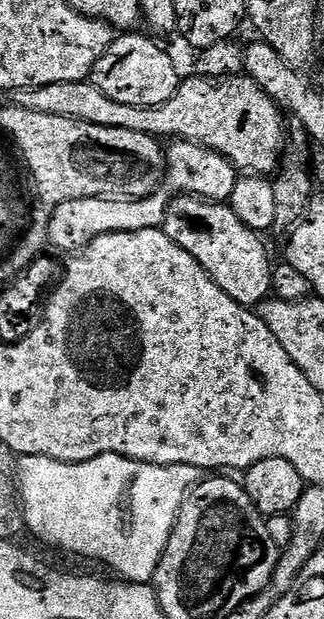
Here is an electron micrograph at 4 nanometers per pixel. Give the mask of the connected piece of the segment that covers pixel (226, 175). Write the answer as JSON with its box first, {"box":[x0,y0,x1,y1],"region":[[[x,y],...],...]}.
{"box":[49,140,240,251],"region":[[[174,140],[166,150],[166,173],[164,181],[147,198],[119,200],[117,198],[81,198],[64,200],[64,204],[54,206],[51,216],[49,245],[58,250],[77,251],[86,246],[96,236],[112,232],[140,232],[157,230],[166,221],[166,205],[171,198],[180,194],[195,194],[211,202],[229,203],[232,188],[236,188],[240,174],[223,154],[218,154],[206,146],[194,142]]]}

